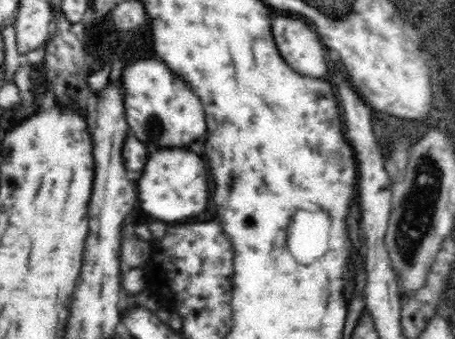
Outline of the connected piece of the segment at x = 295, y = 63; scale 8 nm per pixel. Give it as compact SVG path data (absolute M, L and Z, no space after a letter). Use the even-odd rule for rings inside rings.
M274 18L272 32L276 32L276 46L288 65L302 76L322 79L326 74L326 50L317 32L294 18Z

